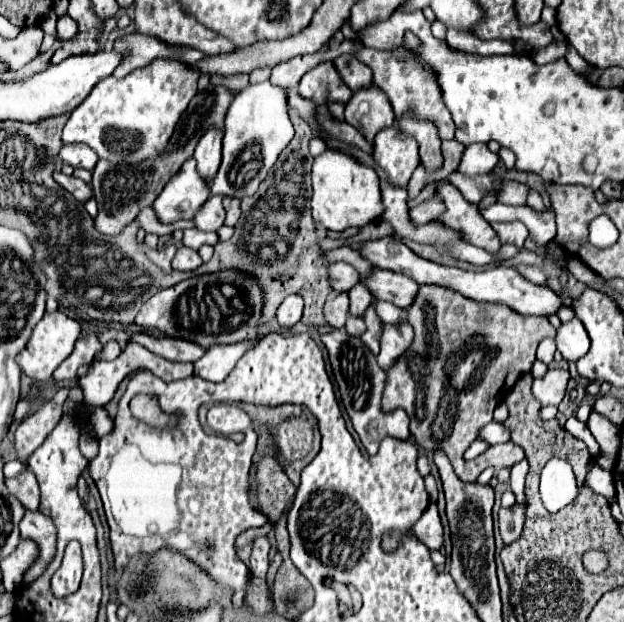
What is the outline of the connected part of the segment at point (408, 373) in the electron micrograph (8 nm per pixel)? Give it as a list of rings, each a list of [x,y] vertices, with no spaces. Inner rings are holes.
[[[420,285],[414,303],[408,307],[408,321],[414,327],[414,341],[386,371],[382,409],[404,409],[410,417],[410,433],[416,443],[428,451],[444,449],[462,481],[476,481],[486,467],[504,469],[522,461],[524,449],[511,440],[490,446],[486,453],[472,461],[466,461],[462,455],[478,437],[478,431],[492,421],[494,407],[508,391],[508,375],[518,373],[518,379],[522,371],[516,367],[528,367],[526,371],[530,373],[538,343],[546,337],[556,337],[556,329],[548,317],[528,317],[500,303],[472,301],[450,287]],[[486,391],[494,391],[494,395],[474,397],[456,407],[456,393]]]

